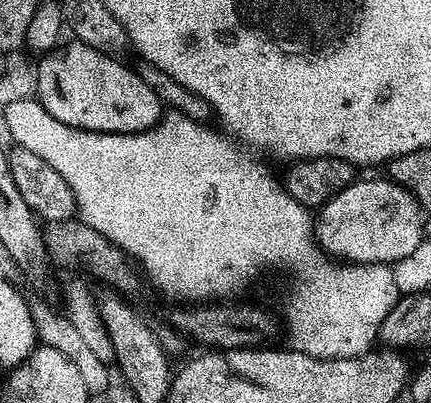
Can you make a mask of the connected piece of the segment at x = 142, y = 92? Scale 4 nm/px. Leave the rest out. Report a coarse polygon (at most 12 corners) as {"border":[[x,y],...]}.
{"border":[[78,42],[38,61],[37,99],[86,132],[149,130],[165,105]]}

